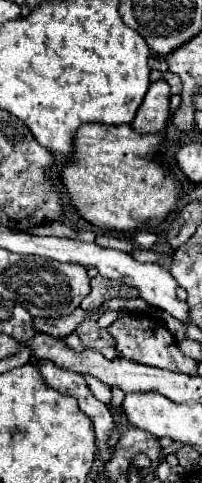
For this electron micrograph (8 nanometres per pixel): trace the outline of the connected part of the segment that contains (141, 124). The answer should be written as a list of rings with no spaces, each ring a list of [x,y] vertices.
[[[165,79],[151,83],[131,127],[139,133],[163,133],[169,119],[169,85]]]

